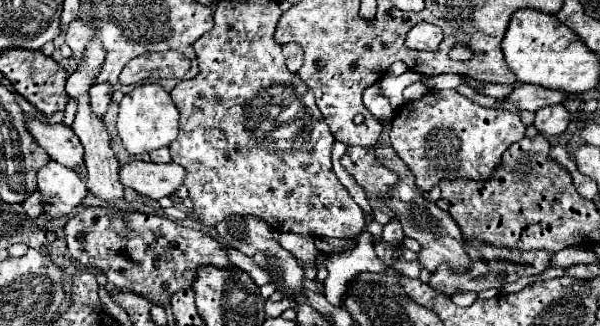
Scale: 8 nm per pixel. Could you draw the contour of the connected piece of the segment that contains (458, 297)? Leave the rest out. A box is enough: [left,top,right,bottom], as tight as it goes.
[451,292,477,307]

